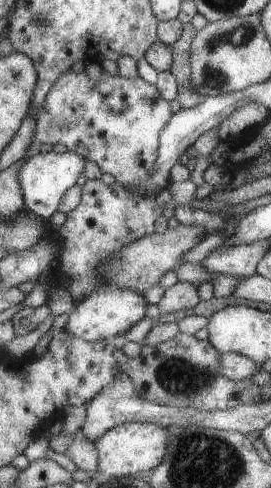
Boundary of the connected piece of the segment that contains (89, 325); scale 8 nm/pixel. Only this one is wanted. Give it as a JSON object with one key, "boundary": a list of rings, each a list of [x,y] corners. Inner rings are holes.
{"boundary":[[[98,289],[81,302],[77,303],[76,309],[70,313],[64,330],[68,330],[76,337],[97,342],[110,340],[114,336],[124,335],[132,329],[139,321],[146,317],[148,301],[144,295],[134,290],[116,289],[113,291]]]}

